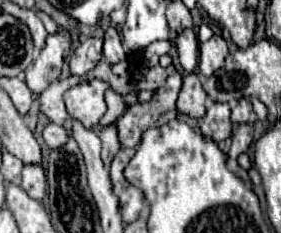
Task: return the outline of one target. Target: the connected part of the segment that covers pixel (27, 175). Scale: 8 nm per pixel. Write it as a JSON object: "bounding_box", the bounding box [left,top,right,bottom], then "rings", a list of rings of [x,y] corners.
{"bounding_box":[22,164,46,200],"rings":[[[24,164],[22,170],[22,188],[28,192],[30,198],[42,200],[46,194],[46,174],[42,166],[34,164]]]}

